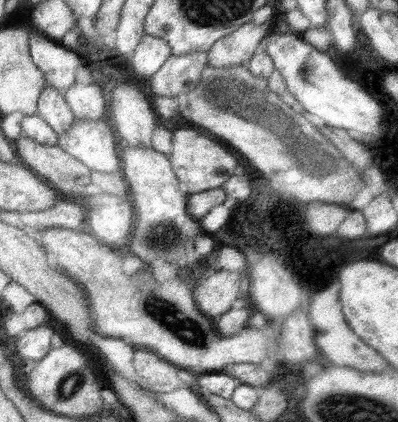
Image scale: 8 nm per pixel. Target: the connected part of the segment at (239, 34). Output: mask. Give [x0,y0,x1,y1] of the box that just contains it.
[206,22,270,68]

